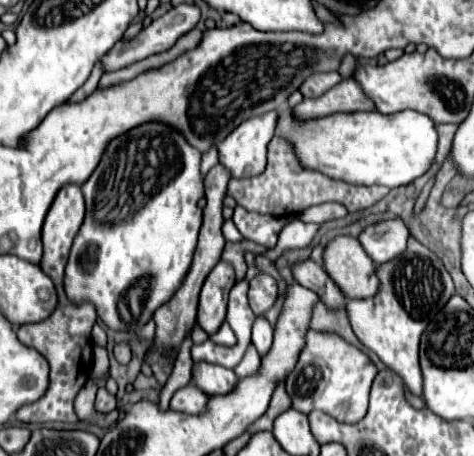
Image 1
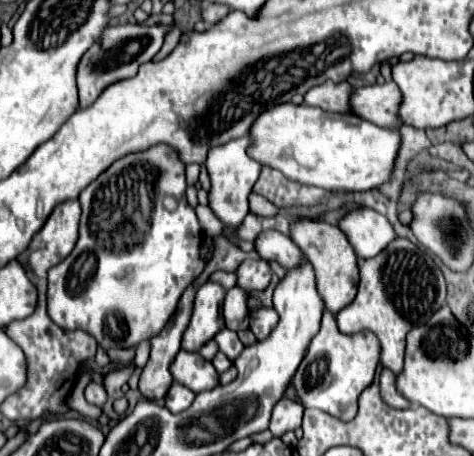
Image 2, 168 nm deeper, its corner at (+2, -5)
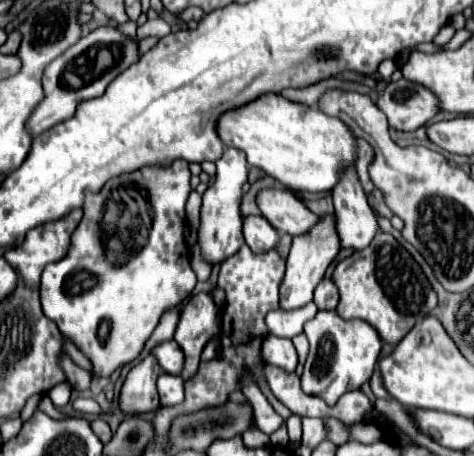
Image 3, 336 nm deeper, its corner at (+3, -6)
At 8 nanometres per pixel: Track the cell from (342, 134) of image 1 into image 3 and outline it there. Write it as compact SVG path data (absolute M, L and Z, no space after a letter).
M262 95L262 99L238 111L228 111L218 119L218 133L224 145L246 153L248 165L264 169L292 191L332 191L346 167L358 161L358 141L346 123L322 113L318 107L292 103L282 95Z

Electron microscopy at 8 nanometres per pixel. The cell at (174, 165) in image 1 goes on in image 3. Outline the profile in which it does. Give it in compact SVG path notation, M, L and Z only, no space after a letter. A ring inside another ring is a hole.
M176 159L168 167L148 165L138 171L122 173L110 179L98 193L88 191L84 199L84 217L74 231L66 259L50 263L42 273L42 309L58 329L92 361L92 373L112 375L118 367L134 361L146 339L158 327L160 317L180 305L196 285L196 273L190 267L188 243L184 237L184 205L190 193L188 161ZM102 323L110 323L110 333L98 333Z

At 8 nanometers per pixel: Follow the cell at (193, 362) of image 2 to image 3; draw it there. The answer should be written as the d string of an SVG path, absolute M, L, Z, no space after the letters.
M174 339L160 343L154 351L154 355L158 355L158 363L162 363L162 371L170 373L170 375L180 375L184 369L184 353L178 347L178 343Z

